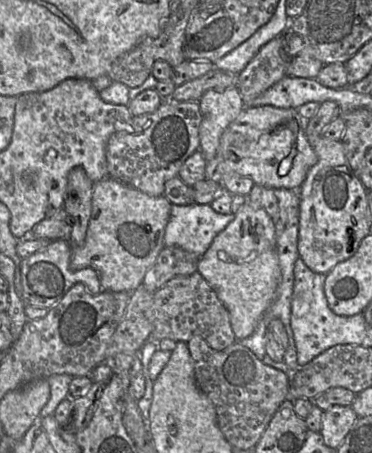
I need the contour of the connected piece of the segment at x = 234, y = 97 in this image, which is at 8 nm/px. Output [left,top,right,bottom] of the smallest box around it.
[198,87,245,162]

